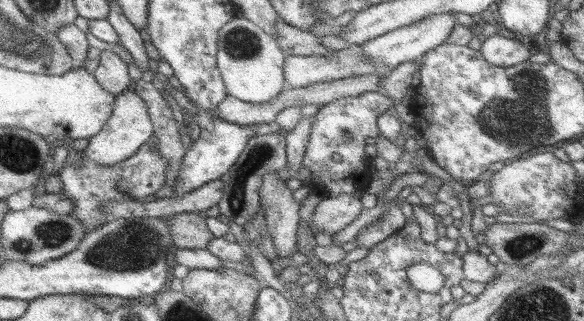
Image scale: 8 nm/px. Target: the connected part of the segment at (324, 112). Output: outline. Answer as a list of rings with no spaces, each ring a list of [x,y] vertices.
[[[364,92],[354,98],[332,101],[319,107],[301,164],[311,172],[310,186],[328,197],[366,189],[375,171],[372,161],[364,153],[366,138],[380,136],[378,117],[384,112],[394,111],[394,101],[378,92]]]

